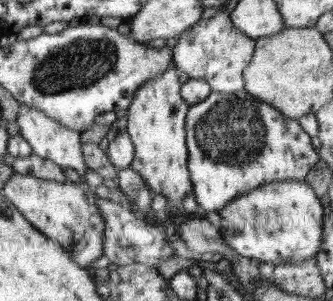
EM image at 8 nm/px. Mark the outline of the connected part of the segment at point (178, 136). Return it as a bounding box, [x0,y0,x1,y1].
[127,67,192,208]

